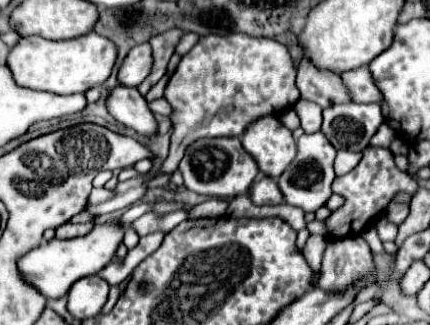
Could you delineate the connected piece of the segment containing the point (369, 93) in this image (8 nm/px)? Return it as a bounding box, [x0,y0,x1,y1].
[341,66,381,102]

